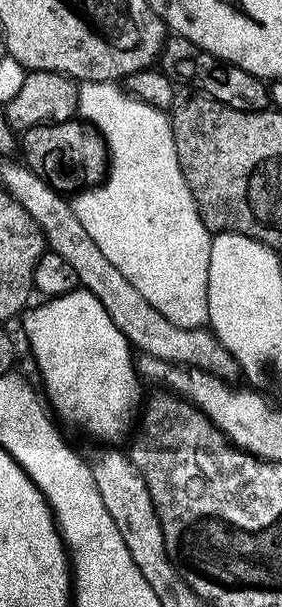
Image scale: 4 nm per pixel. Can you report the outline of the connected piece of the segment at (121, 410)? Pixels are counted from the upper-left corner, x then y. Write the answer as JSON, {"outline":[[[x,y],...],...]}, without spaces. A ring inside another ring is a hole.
{"outline":[[[78,288],[40,304],[42,306],[34,305],[24,315],[25,338],[33,349],[33,358],[37,361],[37,370],[45,385],[43,394],[48,405],[54,411],[57,409],[67,421],[82,426],[87,433],[94,434],[99,441],[105,442],[101,444],[117,444],[129,429],[134,429],[135,419],[143,406],[143,382],[137,373],[133,347],[123,336],[123,332],[115,328],[115,320],[107,316],[107,308],[103,308],[103,304],[99,304],[99,300],[89,290]]]}

